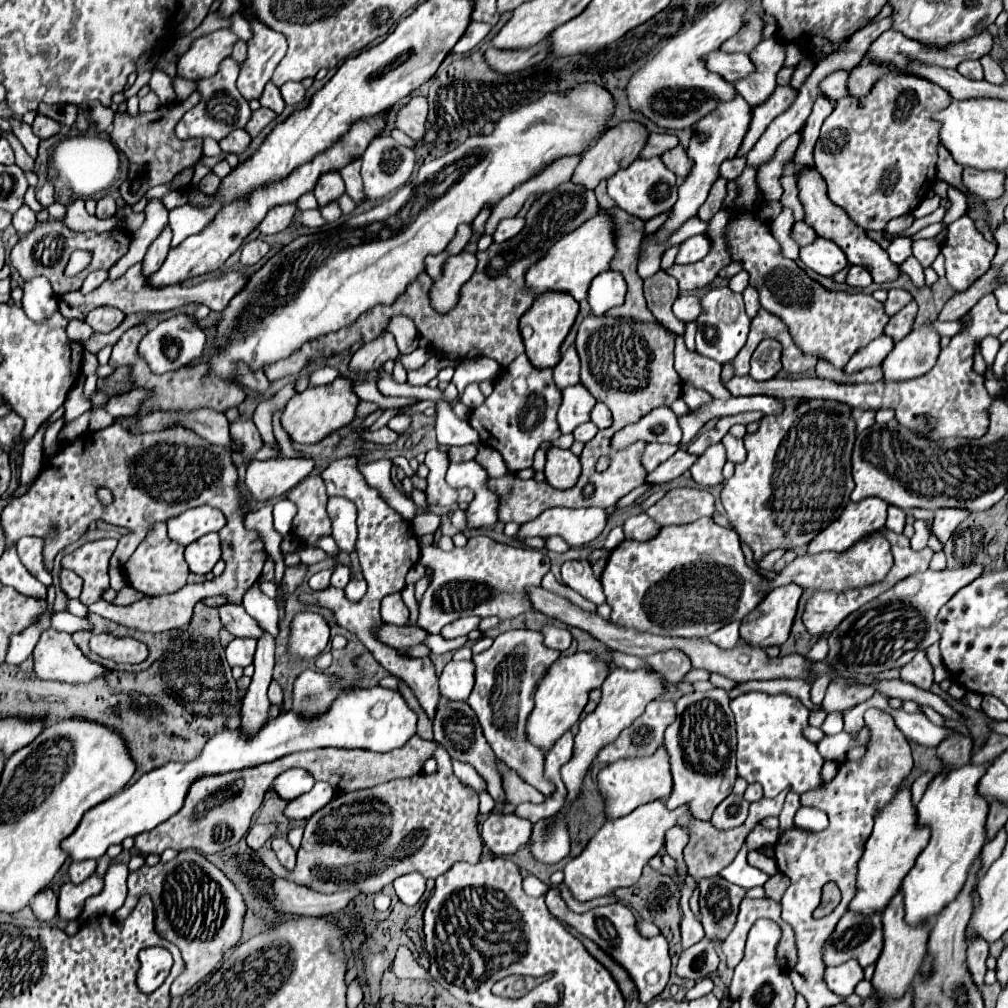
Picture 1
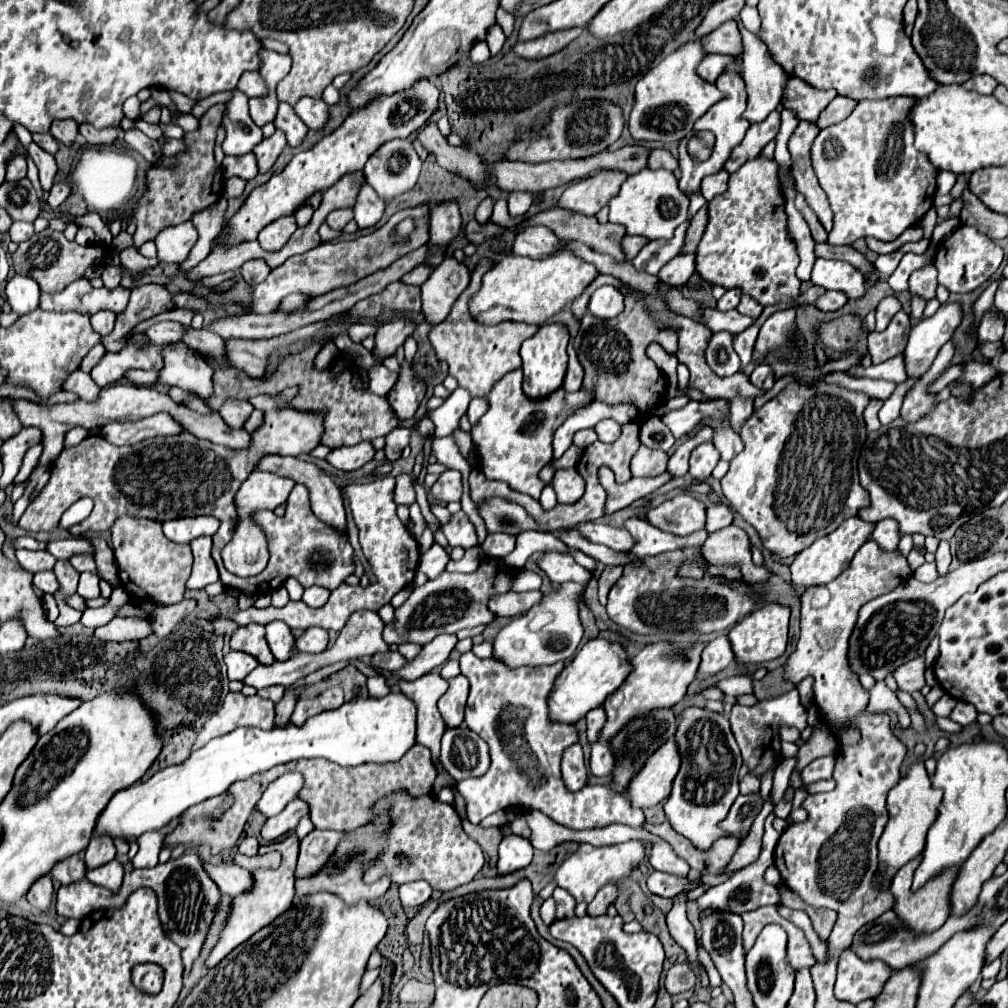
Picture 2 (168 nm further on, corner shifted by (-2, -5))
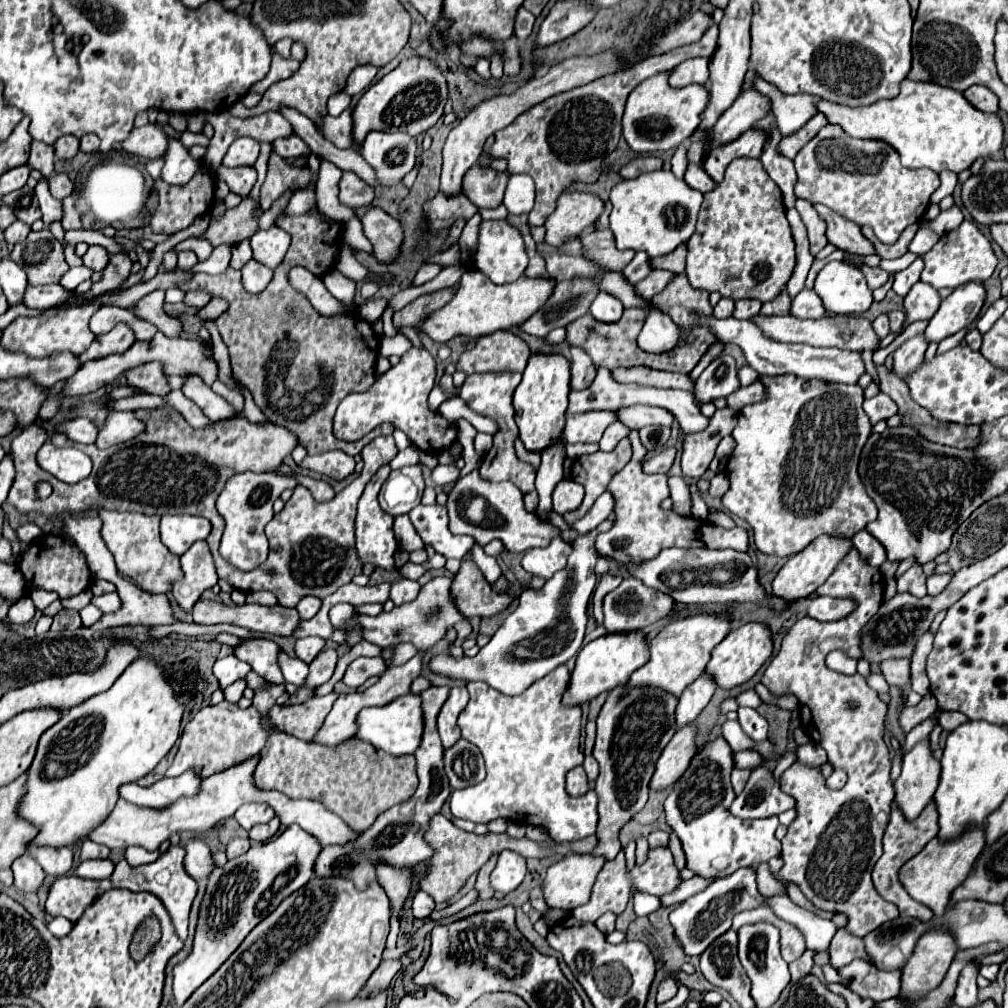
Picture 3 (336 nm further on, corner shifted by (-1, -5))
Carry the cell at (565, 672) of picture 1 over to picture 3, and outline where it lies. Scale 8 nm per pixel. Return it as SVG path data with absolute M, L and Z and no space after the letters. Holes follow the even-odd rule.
M643 632L605 634L593 642L589 642L577 654L577 664L571 674L569 690L565 692L565 704L579 706L587 700L593 700L601 692L609 692L615 686L625 684L629 680L629 674L633 674L633 670L641 668L647 660L649 660L649 646L647 646Z

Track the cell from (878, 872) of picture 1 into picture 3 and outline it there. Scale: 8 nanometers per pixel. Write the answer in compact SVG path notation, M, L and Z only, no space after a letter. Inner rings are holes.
M921 740L905 754L901 776L895 782L895 798L897 798L897 804L901 806L905 818L911 818L911 820L917 818L921 814L921 810L925 808L925 804L933 798L937 786L939 786L939 760L935 760L929 740Z

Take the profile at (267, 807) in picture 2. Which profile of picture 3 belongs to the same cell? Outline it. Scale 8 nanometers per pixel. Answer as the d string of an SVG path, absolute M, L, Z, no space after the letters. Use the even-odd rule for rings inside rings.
M245 804L235 812L235 820L245 830L251 830L251 826L255 826L255 824L269 822L273 816L275 816L273 810L269 810L269 806L263 806L263 804Z

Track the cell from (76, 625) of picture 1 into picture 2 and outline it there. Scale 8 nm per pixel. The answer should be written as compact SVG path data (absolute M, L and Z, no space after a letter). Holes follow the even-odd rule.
M116 616L106 626L96 628L94 630L94 636L98 640L114 640L114 642L142 640L142 638L150 636L150 626L146 626L146 620L142 620L142 618Z

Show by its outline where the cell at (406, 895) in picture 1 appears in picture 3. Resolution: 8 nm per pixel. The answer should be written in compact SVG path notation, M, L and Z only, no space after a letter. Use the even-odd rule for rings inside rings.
M419 890L415 896L413 896L413 904L411 904L411 912L415 918L427 918L435 908L435 902L427 898L427 894L423 890Z

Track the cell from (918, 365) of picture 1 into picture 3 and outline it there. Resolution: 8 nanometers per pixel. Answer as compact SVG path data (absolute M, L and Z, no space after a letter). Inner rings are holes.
M969 282L953 290L941 302L937 314L929 320L927 330L925 330L927 342L941 342L943 338L973 324L983 304L985 304L983 282Z

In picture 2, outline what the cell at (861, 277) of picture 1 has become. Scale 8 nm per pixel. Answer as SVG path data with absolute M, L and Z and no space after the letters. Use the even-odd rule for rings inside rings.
M830 290L826 292L822 298L816 300L816 306L824 312L830 312L830 310L838 310L842 308L844 304L848 302L848 296L844 292L838 292L838 290Z

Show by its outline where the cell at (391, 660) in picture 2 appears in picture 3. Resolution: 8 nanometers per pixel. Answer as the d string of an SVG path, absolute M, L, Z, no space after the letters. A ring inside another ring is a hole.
M357 658L353 660L345 674L343 674L343 684L349 688L357 688L361 686L369 676L381 676L385 670L385 664L381 662L381 658Z

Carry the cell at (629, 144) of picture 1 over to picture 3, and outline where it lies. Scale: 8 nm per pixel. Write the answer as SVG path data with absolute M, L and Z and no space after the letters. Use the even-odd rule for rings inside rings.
M567 192L557 200L557 210L547 218L545 242L553 248L579 236L587 226L595 224L603 212L603 202L595 194Z

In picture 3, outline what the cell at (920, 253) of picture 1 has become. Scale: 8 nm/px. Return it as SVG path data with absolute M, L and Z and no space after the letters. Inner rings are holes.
M917 282L909 294L905 296L905 314L906 320L903 328L898 334L890 333L880 342L880 348L884 348L892 343L895 338L900 335L905 328L915 320L931 320L933 314L939 310L939 304L941 304L941 298L939 298L939 292L933 290L929 284L925 282Z

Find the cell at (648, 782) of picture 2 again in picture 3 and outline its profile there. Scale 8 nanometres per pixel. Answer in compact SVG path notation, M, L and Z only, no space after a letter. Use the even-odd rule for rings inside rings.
M693 724L675 732L675 736L665 746L665 750L657 762L651 790L667 788L683 776L683 772L689 768L693 756L697 754L695 738L697 738L697 726L693 726Z

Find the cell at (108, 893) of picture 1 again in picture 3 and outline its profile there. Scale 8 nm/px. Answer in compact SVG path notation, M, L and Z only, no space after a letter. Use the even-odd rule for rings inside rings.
M85 860L75 868L75 874L81 878L95 878L103 880L109 878L113 872L113 862L111 860Z

